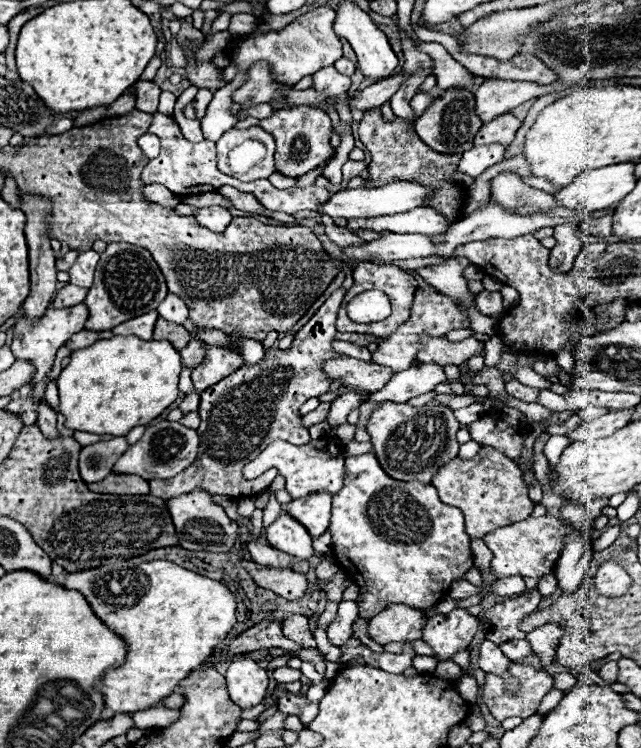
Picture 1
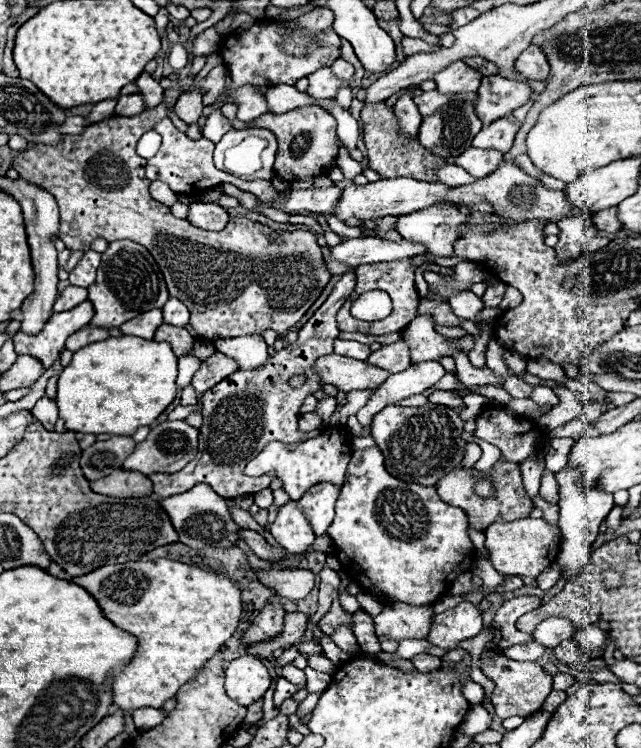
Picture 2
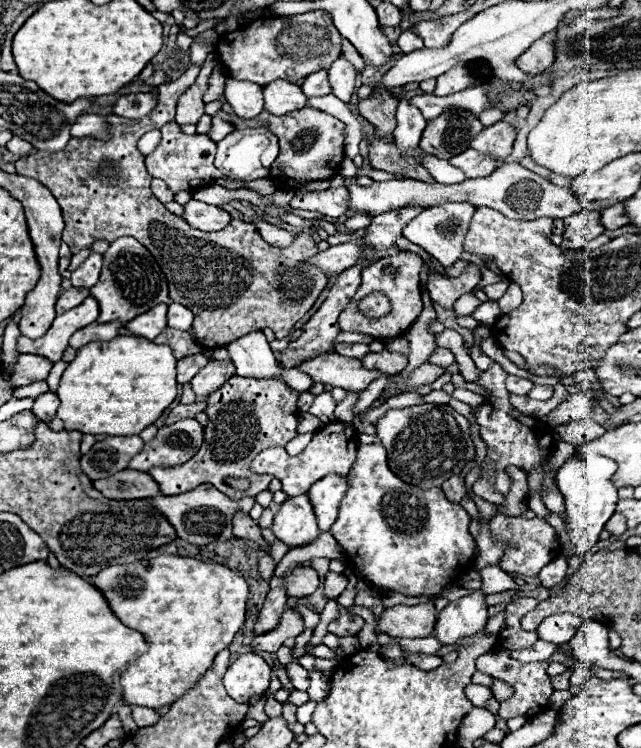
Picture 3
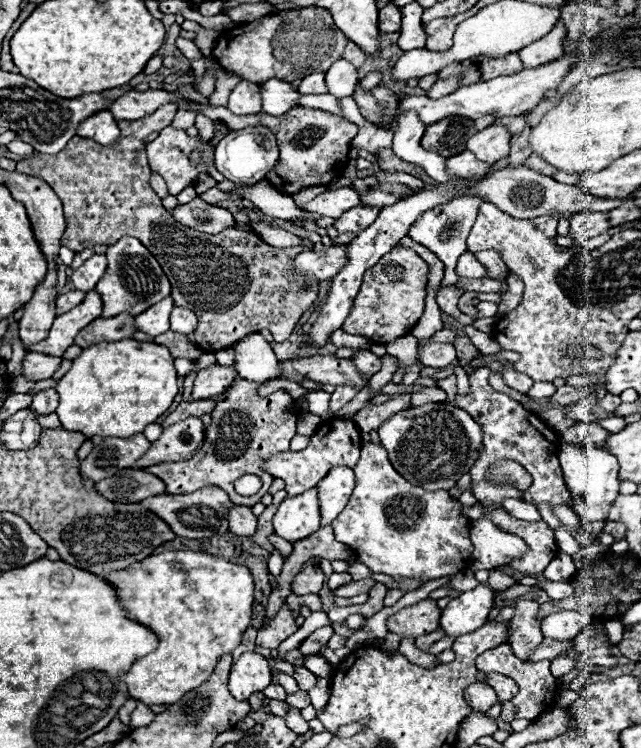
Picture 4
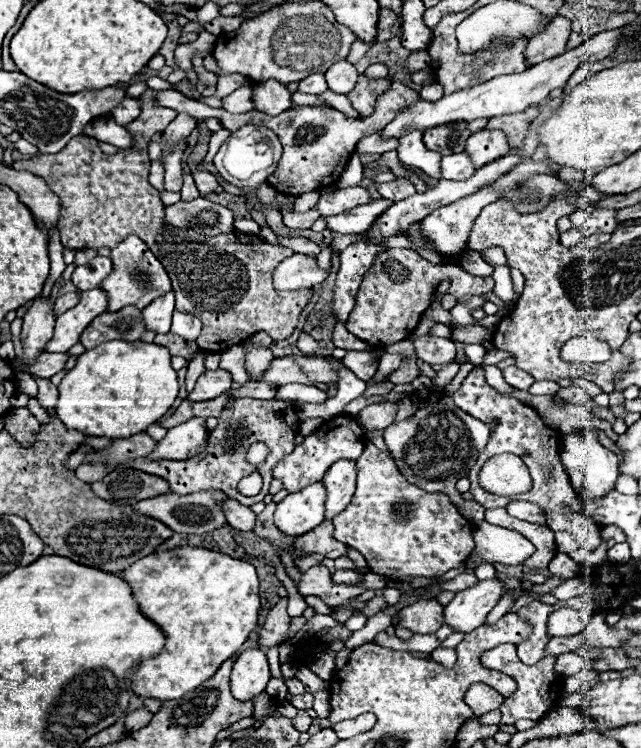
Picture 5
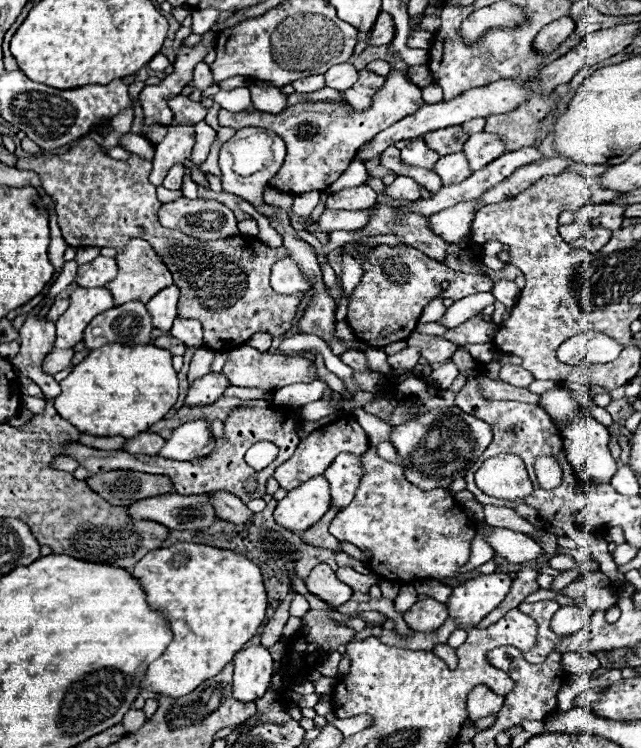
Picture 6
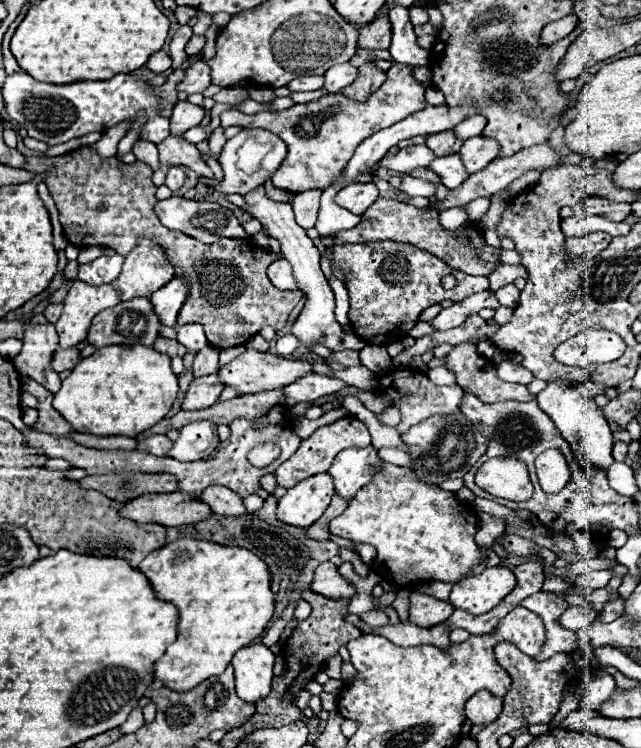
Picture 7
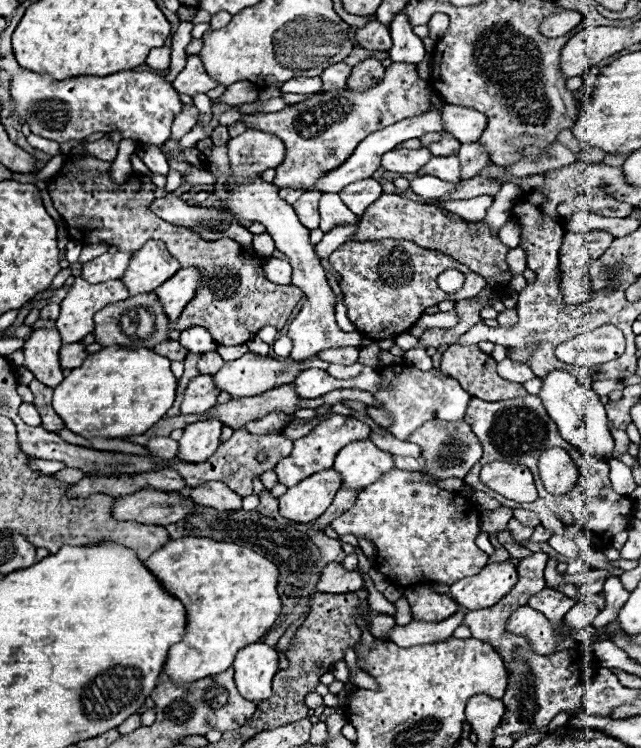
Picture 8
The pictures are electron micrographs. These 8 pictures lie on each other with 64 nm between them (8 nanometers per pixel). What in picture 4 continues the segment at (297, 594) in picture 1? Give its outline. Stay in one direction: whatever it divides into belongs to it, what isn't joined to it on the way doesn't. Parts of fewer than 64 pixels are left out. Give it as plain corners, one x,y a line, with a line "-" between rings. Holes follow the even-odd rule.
310,566
304,568
302,572
296,574
294,582
292,582
292,592
294,594
318,594
324,588
326,576
318,566

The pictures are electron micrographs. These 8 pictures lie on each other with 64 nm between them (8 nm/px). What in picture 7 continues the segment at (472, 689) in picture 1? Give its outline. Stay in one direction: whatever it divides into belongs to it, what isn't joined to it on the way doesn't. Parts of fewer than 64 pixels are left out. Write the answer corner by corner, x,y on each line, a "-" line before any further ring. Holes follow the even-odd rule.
486,690
476,692
468,702
466,702
466,718
476,724
476,726
488,726
492,724
500,712
502,712
502,698
492,696

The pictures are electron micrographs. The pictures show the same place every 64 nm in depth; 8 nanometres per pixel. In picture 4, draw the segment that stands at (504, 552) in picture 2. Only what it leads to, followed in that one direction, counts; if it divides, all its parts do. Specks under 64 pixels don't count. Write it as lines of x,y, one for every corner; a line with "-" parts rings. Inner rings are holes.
496,508
488,516
490,516
492,524
496,524
498,528
502,528
506,532
518,534
530,546
528,554
512,560
510,566
514,570
520,570
524,574
540,574
550,564
550,560
554,560
558,556
554,530
546,522
518,520
518,518
512,518
504,508

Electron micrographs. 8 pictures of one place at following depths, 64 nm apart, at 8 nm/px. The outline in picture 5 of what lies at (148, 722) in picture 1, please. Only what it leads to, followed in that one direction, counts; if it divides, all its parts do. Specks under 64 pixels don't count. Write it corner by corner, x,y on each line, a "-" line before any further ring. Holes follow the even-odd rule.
138,708
134,712
128,712
126,718
124,718
124,726
128,732
134,732
134,730
140,730
144,728
148,722
150,722
152,714
146,710
146,708

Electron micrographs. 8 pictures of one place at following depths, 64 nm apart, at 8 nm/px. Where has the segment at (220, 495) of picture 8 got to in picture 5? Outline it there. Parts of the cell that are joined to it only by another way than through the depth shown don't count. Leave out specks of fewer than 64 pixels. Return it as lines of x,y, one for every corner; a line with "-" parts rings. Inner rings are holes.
226,498
222,502
222,512
226,516
226,522
236,528
236,530
252,530
254,528
254,520
256,520
256,514
244,506
244,504
238,504
238,500
230,500

